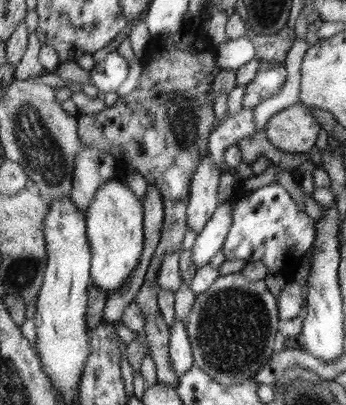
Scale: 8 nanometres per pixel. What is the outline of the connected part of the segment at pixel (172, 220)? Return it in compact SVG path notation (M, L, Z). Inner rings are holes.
M187 21L176 35L162 37L162 49L148 64L143 65L138 86L128 96L119 97L114 105L105 107L98 114L77 117L77 132L81 142L90 148L109 152L120 164L136 168L146 179L147 185L154 185L162 195L164 219L161 239L154 252L148 272L144 277L135 302L144 314L145 339L149 342L148 354L154 359L157 379L165 385L175 387L177 376L169 359L169 322L166 322L157 303L161 287L158 284L158 269L162 256L182 248L186 236L186 206L192 187L193 175L198 163L207 152L208 139L220 121L212 112L210 90L214 78L221 71L216 62L215 45L203 29ZM202 112L202 114L198 114Z

